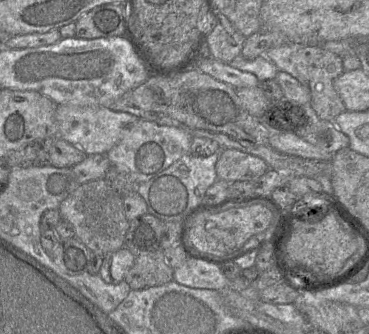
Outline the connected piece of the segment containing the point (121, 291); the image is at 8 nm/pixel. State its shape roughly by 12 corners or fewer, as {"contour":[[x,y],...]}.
{"contour":[[57,273],[106,314],[131,291],[99,274]]}

